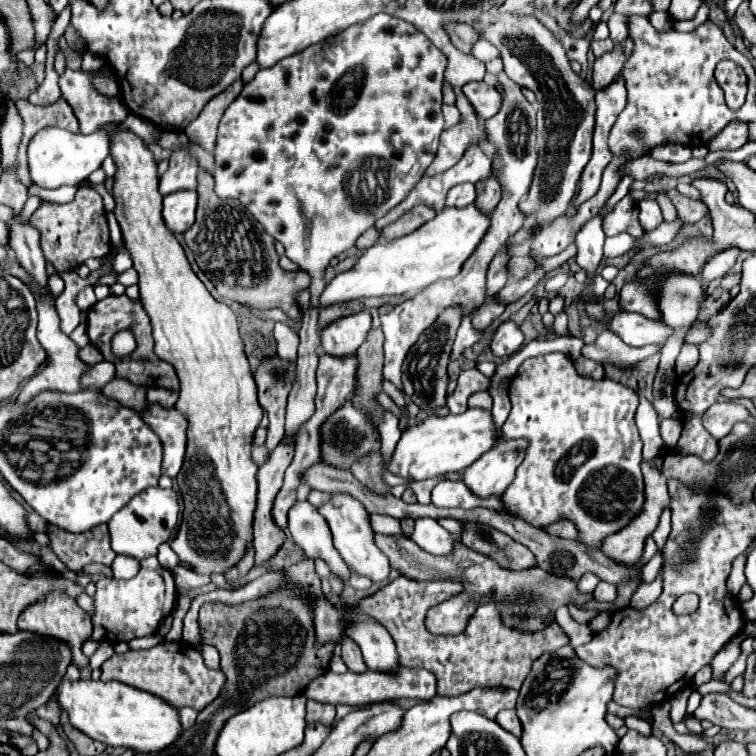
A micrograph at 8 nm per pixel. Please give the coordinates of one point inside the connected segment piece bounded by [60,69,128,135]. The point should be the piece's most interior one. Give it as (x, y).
(93, 109)

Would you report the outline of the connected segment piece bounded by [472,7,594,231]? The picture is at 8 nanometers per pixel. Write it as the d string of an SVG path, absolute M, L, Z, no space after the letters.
M502 7L498 9L490 9L488 13L482 13L472 27L480 33L482 39L490 41L494 47L498 47L500 51L500 59L504 61L504 71L506 75L520 83L522 87L528 87L536 93L540 109L538 109L538 165L532 177L532 185L530 191L526 193L526 199L520 201L520 211L524 217L534 215L534 229L540 231L542 227L546 227L546 223L552 223L554 219L558 219L558 215L564 215L570 201L576 195L576 187L580 181L580 175L586 167L586 163L590 161L590 153L592 153L592 129L594 129L594 89L590 85L590 81L582 79L580 75L576 75L568 63L568 57L562 49L562 45L554 39L554 35L532 15L516 15L516 13L508 13Z

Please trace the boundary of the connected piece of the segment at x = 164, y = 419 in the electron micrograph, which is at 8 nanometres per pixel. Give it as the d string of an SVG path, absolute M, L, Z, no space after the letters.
M150 405L142 419L164 443L162 473L166 473L168 477L176 477L184 461L186 419L176 409L162 409L158 405Z

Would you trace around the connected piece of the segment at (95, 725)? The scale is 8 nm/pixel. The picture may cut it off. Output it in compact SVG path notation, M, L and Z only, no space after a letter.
M64 681L58 689L58 705L70 715L70 723L76 729L110 747L126 747L136 753L154 753L170 747L170 743L182 735L176 707L152 693L120 681Z

